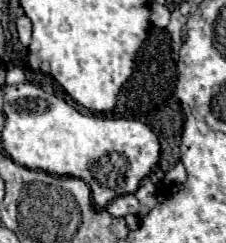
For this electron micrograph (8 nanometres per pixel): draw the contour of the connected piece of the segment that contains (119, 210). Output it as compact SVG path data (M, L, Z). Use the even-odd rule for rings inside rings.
M124 194L124 196L118 196L116 200L112 200L112 202L106 206L106 210L108 210L112 216L116 216L116 218L124 218L126 214L138 216L140 204L138 204L138 200L136 200L134 194Z

